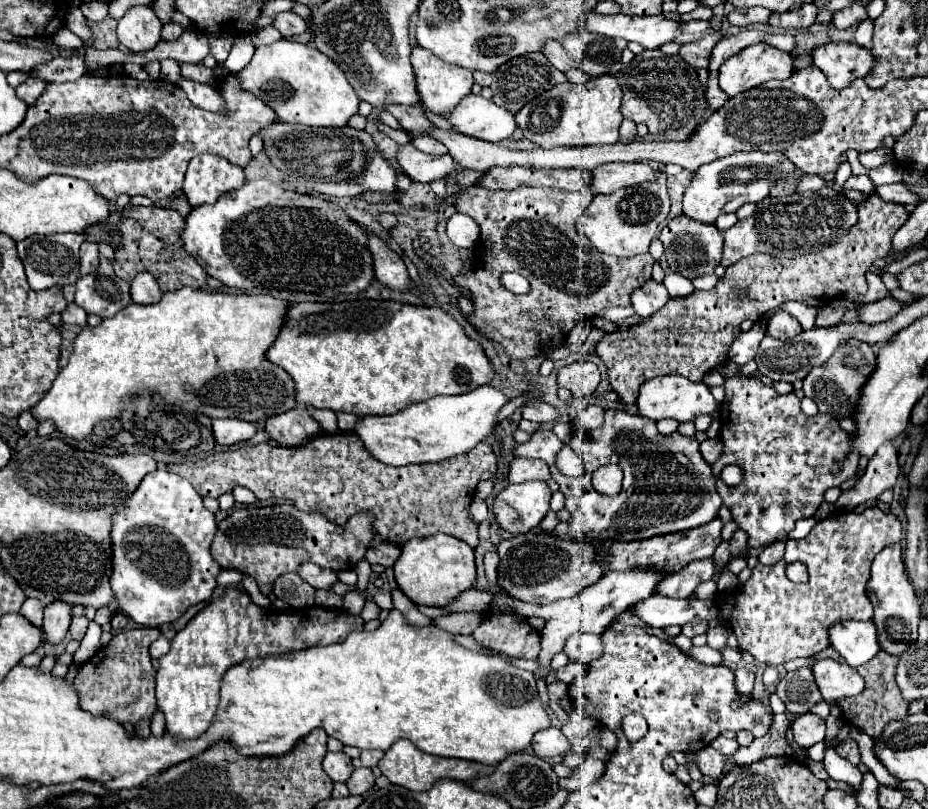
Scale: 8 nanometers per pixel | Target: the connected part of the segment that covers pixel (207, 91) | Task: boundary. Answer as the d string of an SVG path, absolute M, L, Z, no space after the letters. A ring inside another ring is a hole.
M182 76L180 82L178 82L178 86L188 94L188 98L190 98L196 106L200 106L200 108L204 108L204 110L212 110L212 112L224 110L220 94L216 94L216 90L214 90L210 84L200 84L200 82L194 82L194 80Z

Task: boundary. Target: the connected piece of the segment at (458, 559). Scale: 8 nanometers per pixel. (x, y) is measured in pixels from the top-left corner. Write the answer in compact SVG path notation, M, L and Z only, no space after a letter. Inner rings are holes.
M446 534L412 538L402 546L402 554L394 564L394 576L400 590L412 602L422 606L446 606L460 592L474 586L476 582L474 550L466 542Z

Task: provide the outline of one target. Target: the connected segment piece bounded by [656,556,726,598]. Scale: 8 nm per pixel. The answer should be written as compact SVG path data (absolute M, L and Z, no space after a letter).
M712 556L706 560L696 560L696 562L690 562L684 570L668 576L656 590L672 598L690 598L700 582L712 580L714 574L722 572L724 568L726 566L718 566Z

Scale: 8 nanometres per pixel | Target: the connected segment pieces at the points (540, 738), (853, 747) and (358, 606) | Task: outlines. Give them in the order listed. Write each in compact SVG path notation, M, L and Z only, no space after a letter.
M546 728L538 734L534 734L532 750L540 758L554 758L554 756L566 756L570 752L572 744L570 740L558 730L558 728Z
M842 740L842 742L838 744L836 752L838 752L842 758L850 760L854 766L860 764L860 752L858 752L858 744L856 744L854 740Z
M356 592L344 594L344 610L346 610L348 614L352 614L352 616L358 616L358 614L362 612L364 602L366 602L364 596L360 596L360 594L356 594Z

